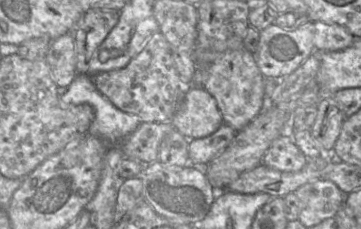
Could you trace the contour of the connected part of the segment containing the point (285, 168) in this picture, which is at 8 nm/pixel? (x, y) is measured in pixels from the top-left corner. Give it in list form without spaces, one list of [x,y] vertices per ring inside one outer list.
[[[284,132],[278,136],[262,158],[262,163],[272,169],[283,172],[296,172],[306,164],[307,157],[295,145],[291,134]]]

